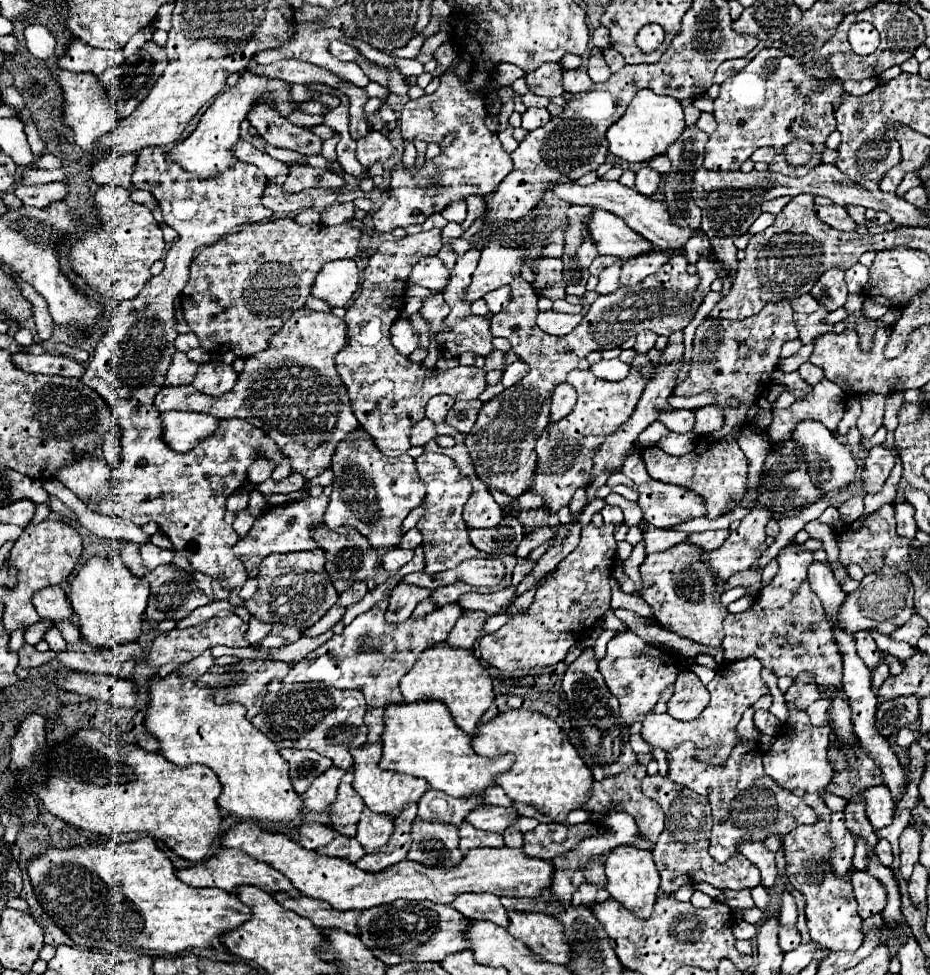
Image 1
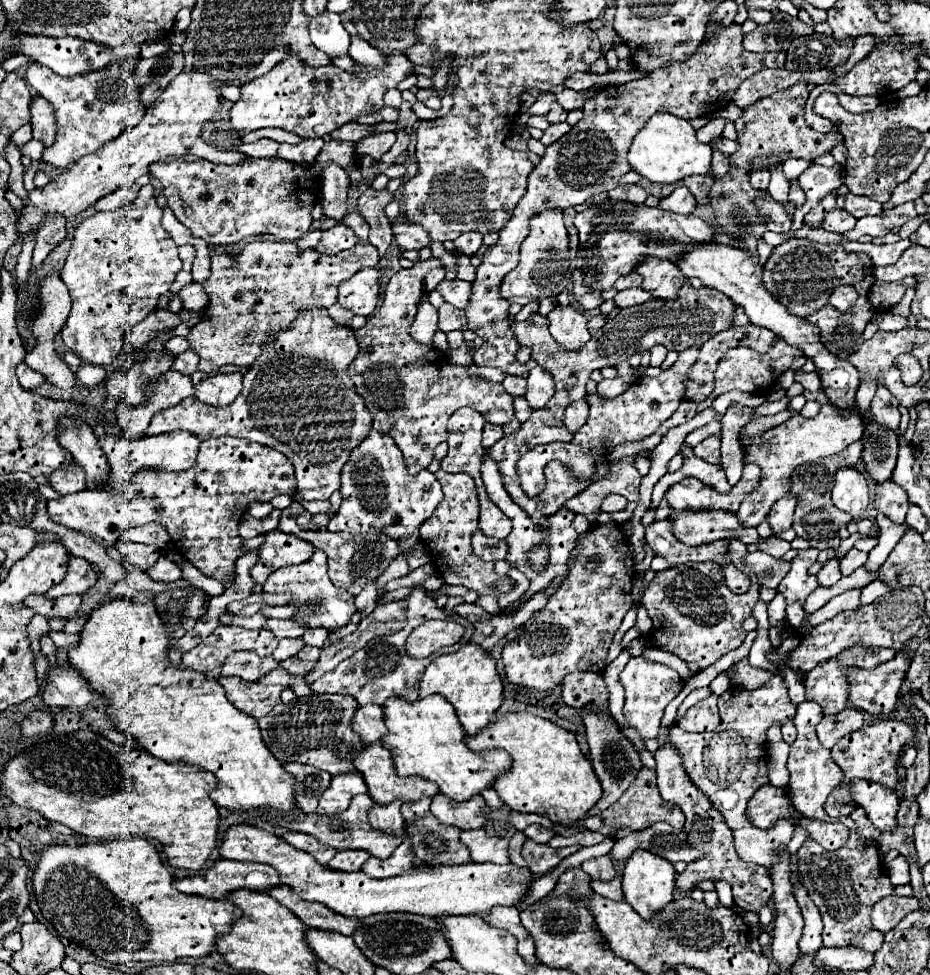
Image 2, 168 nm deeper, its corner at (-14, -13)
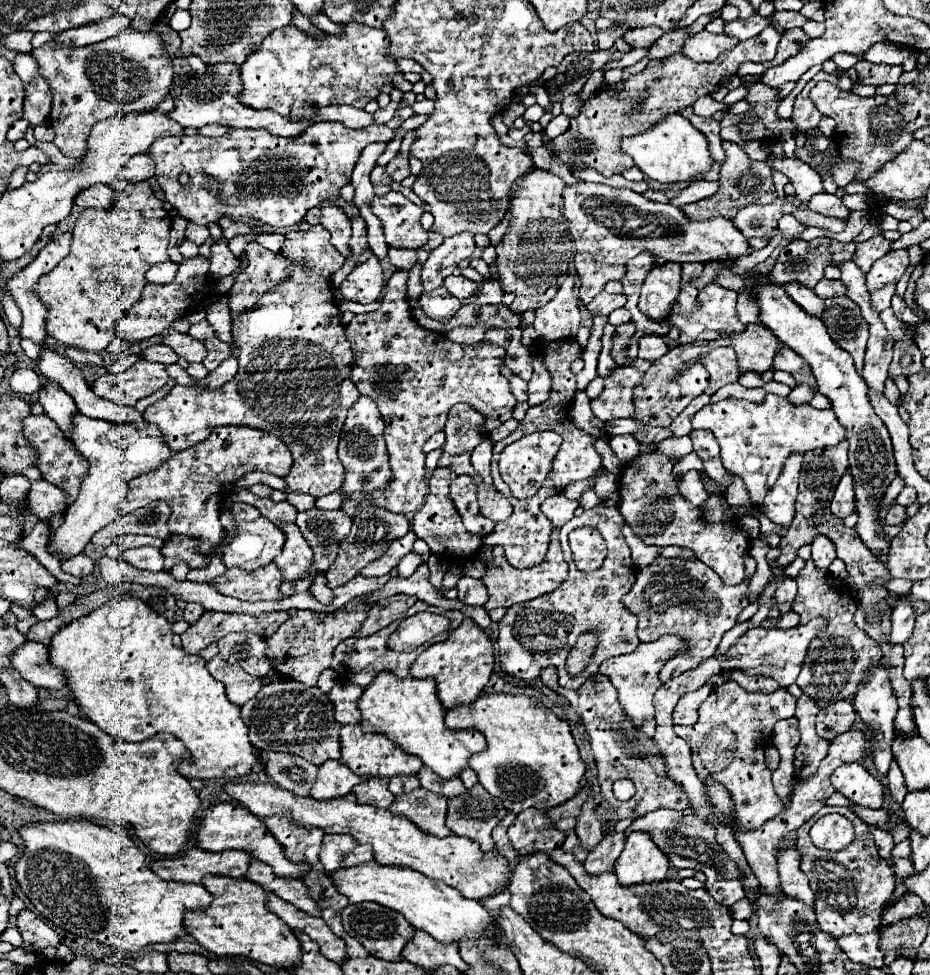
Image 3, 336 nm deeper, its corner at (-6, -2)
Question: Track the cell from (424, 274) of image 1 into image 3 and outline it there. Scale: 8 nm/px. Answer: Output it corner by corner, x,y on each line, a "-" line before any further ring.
448,276
448,280
444,280
444,286
452,296
456,296
460,300
474,296
476,290
478,290
478,284
466,280
464,276

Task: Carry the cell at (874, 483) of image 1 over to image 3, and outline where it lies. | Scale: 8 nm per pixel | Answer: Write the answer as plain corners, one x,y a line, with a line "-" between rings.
892,506
892,510
886,514
886,524
890,524
890,526
898,526
898,524
904,524
904,520
906,520
906,508
902,508
902,506

